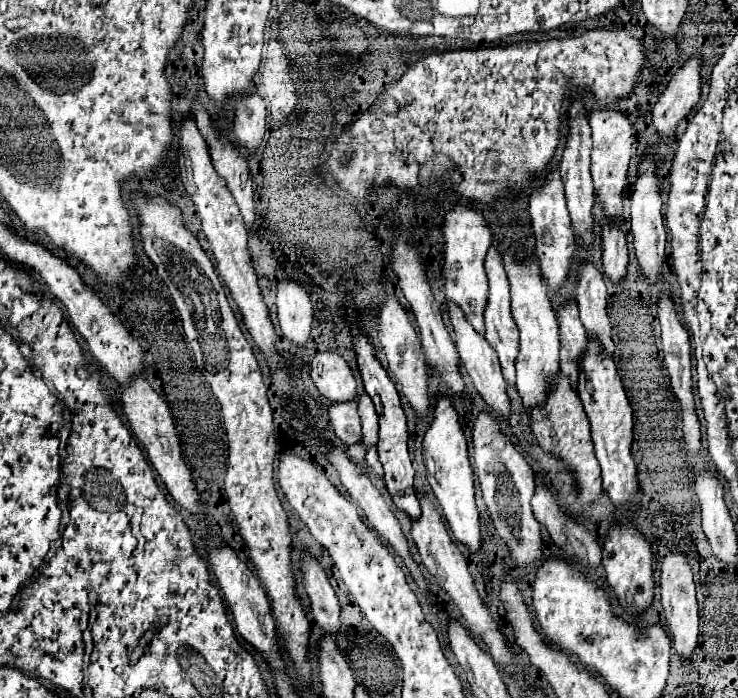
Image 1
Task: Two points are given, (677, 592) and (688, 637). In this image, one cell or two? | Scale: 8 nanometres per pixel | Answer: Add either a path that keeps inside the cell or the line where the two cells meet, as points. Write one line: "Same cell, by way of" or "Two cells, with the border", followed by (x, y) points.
Same cell, by way of (683, 615)

